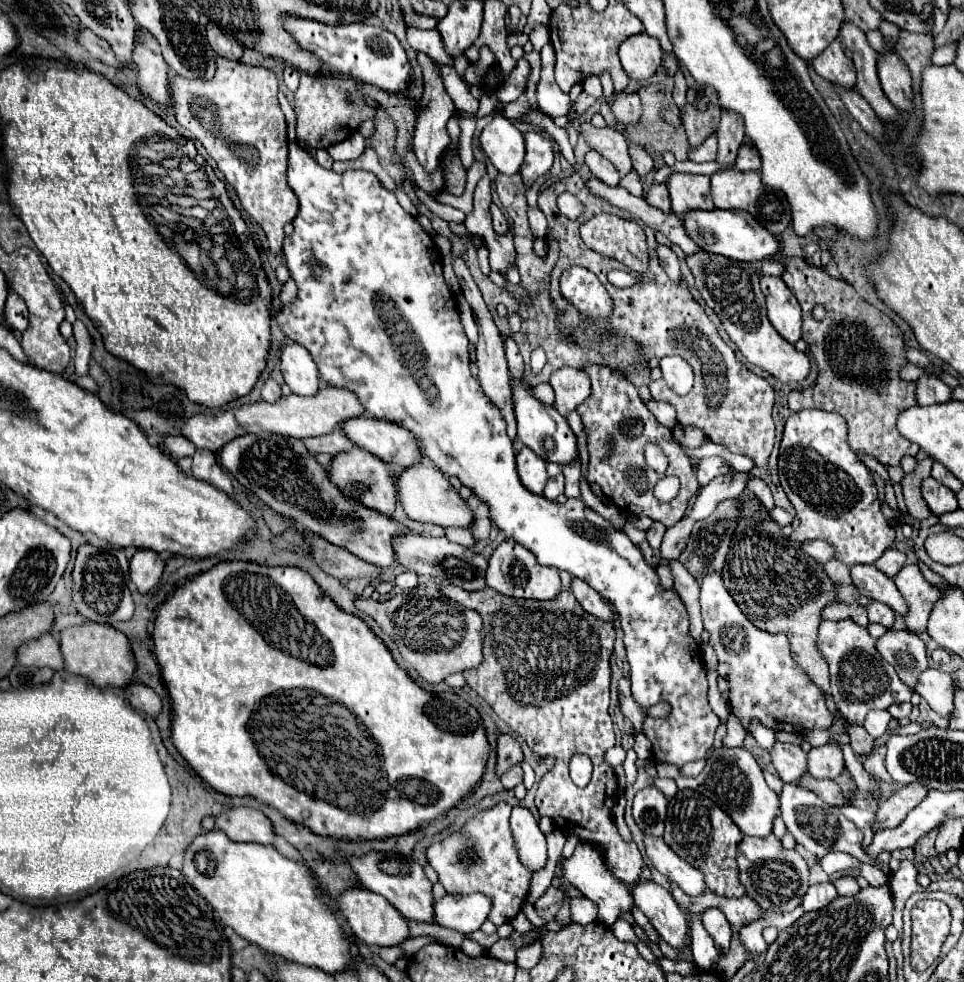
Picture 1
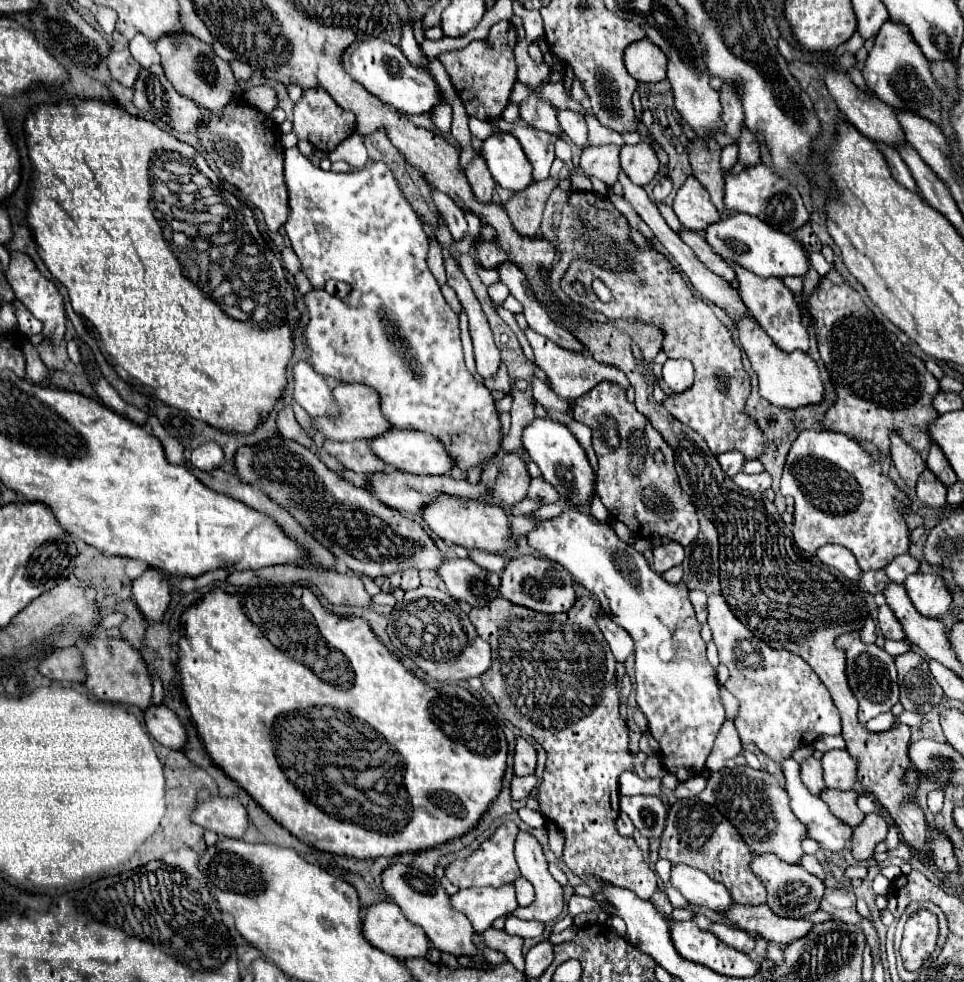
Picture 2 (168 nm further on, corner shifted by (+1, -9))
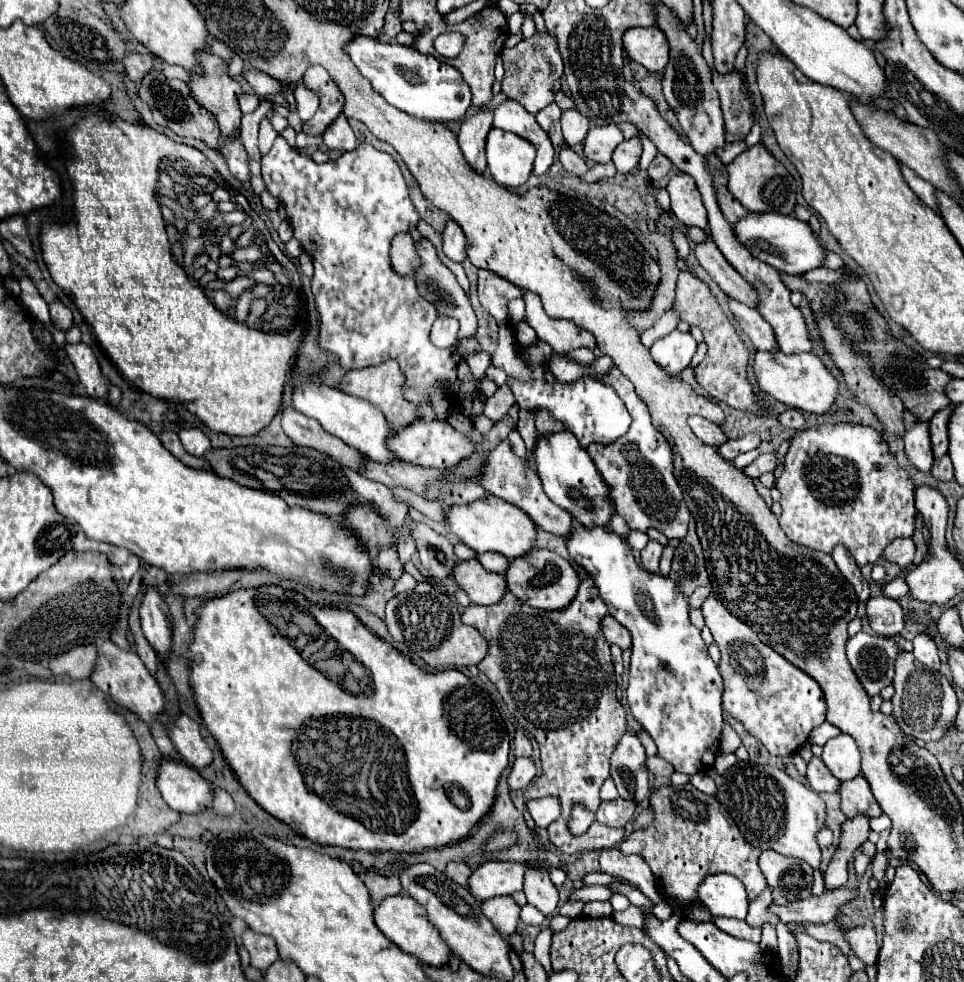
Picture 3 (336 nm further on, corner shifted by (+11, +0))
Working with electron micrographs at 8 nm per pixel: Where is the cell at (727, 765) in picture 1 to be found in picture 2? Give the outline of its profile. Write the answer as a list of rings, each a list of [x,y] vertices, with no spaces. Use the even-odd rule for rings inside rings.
[[[749,766],[721,768],[709,774],[707,786],[699,794],[699,798],[719,808],[719,812],[723,812],[727,820],[731,820],[753,854],[771,852],[789,864],[799,862],[803,854],[801,840],[805,838],[805,828],[791,812],[783,786],[779,786],[779,782],[771,774],[753,770]]]

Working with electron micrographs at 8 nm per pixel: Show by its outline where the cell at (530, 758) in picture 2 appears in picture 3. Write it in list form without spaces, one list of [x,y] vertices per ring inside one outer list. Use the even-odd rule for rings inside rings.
[[[517,730],[515,732],[513,746],[515,757],[531,757],[533,751],[532,743],[523,731]]]

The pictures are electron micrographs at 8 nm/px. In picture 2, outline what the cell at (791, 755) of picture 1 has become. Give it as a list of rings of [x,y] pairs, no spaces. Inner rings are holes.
[[[813,756],[805,758],[801,762],[801,780],[809,788],[811,794],[819,794],[825,788],[823,776],[821,776],[821,762],[815,760]]]

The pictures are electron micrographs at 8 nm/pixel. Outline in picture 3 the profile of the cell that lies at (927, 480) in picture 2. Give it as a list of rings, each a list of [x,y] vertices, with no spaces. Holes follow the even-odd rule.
[[[915,421],[905,431],[903,441],[905,441],[905,453],[913,461],[913,465],[919,471],[925,471],[925,473],[931,471],[933,449],[931,449],[931,443],[929,443],[929,423],[917,423]]]

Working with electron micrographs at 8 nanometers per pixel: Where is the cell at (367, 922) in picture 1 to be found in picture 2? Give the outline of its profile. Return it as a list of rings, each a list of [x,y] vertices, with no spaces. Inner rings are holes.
[[[385,900],[367,908],[361,918],[361,930],[371,946],[399,960],[425,956],[431,946],[421,928],[407,922],[397,904]]]

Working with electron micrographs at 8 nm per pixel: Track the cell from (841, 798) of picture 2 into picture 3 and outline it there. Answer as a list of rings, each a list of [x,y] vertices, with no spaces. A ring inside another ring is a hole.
[[[857,775],[855,779],[841,783],[839,795],[841,795],[841,809],[849,819],[857,815],[867,815],[869,819],[873,819],[881,815],[881,807],[875,801],[869,783],[865,781],[863,775]]]

